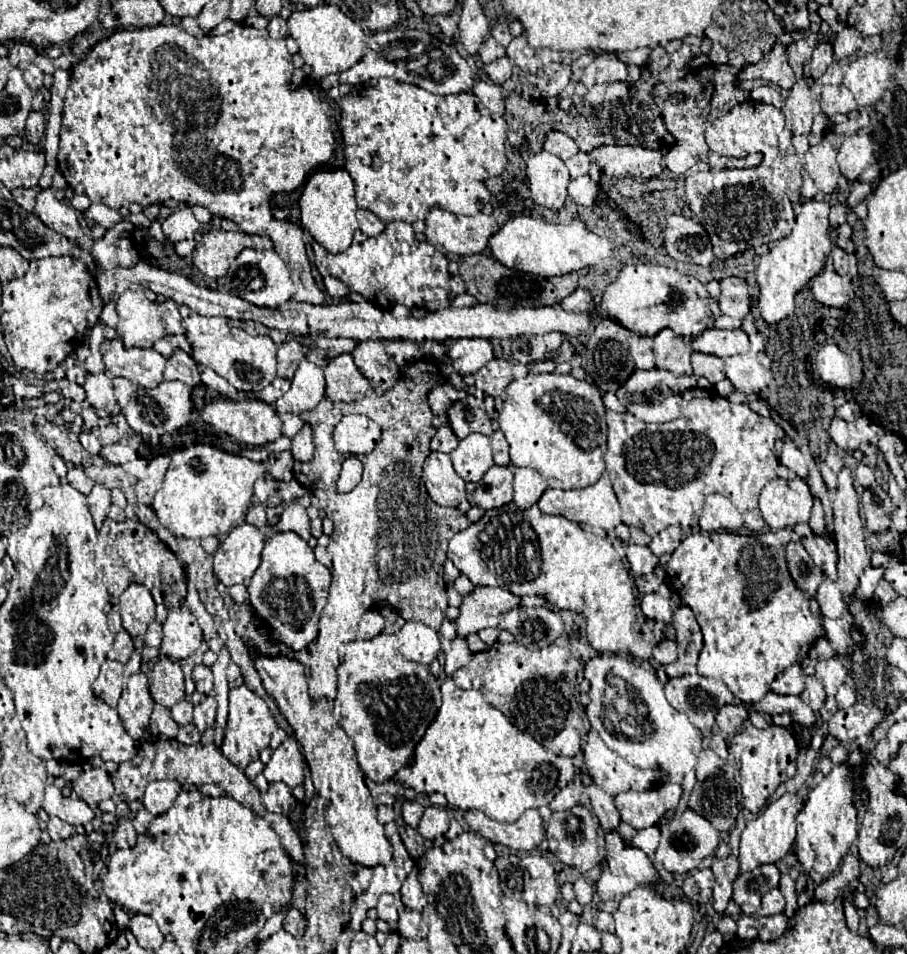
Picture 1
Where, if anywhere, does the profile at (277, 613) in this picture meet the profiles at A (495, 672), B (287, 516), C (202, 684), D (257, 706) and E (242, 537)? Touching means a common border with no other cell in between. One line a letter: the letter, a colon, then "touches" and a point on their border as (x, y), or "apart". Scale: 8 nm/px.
A: apart
B: touches (291, 531)
C: apart
D: apart
E: touches (258, 560)

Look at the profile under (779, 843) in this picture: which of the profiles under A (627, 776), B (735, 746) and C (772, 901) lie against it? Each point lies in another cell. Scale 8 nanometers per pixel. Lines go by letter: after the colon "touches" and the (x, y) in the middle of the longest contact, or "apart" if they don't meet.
A: apart
B: touches (761, 808)
C: apart

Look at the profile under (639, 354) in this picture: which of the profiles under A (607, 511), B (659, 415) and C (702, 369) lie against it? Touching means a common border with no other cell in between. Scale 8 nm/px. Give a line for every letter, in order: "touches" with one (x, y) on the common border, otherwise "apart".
A: apart
B: touches (645, 369)
C: apart

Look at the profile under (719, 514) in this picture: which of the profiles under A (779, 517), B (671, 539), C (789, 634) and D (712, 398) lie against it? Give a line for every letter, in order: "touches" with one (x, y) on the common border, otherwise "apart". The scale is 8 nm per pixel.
A: apart
B: apart
C: touches (712, 531)
D: touches (723, 497)

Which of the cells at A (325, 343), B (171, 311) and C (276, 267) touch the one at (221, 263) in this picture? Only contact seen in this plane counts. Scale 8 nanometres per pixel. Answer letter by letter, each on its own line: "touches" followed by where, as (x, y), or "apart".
A: apart
B: apart
C: touches (240, 251)

